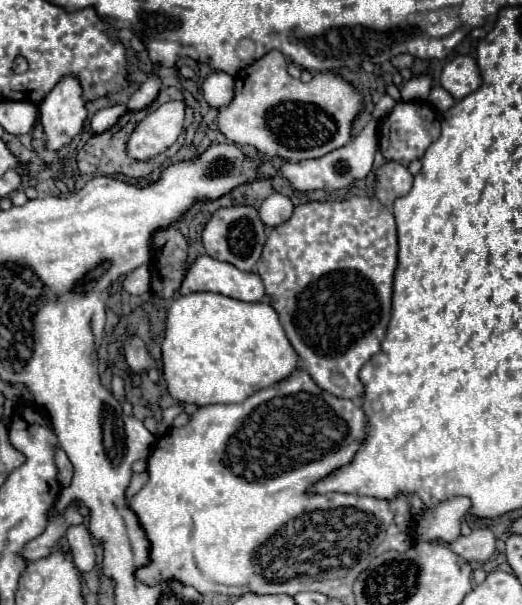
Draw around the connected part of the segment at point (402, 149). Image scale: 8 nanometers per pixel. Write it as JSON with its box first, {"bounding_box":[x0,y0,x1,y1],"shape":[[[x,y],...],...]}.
{"bounding_box":[378,101,440,167],"shape":[[[398,101],[392,107],[392,111],[378,125],[380,151],[386,161],[398,161],[400,165],[408,167],[414,159],[422,159],[426,149],[438,139],[438,133],[440,133],[440,121],[428,103],[424,103],[424,101],[418,101],[418,103]]]}

